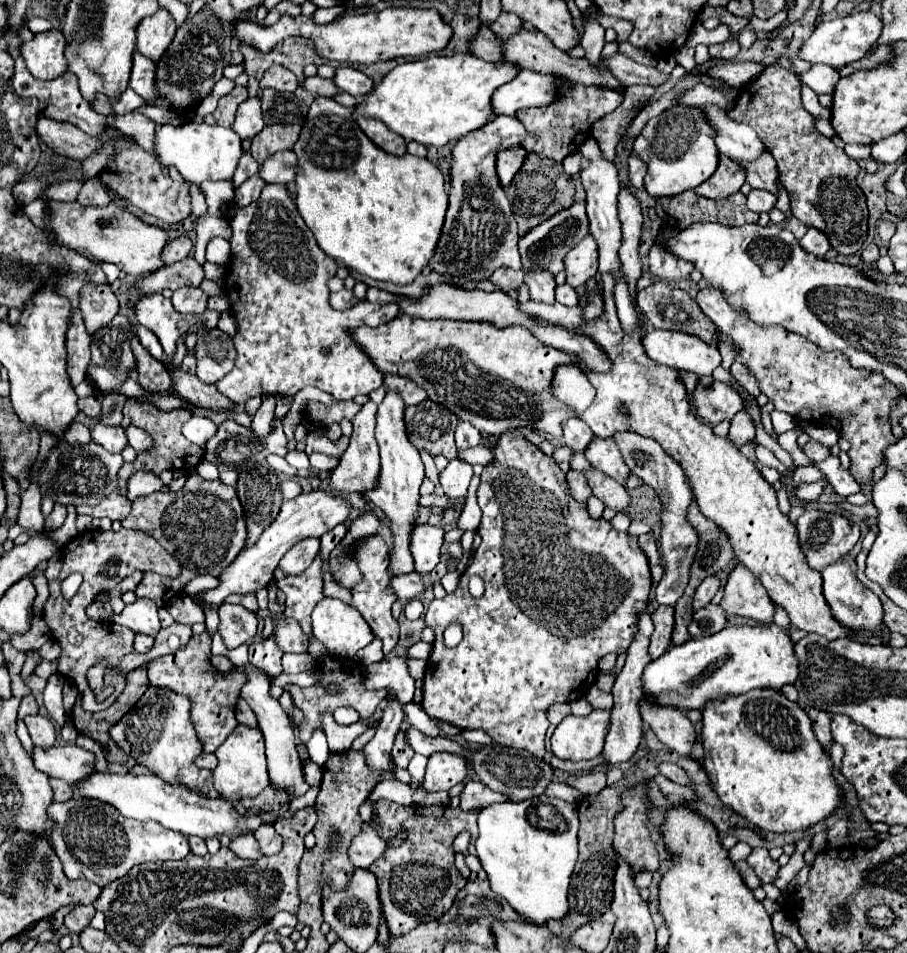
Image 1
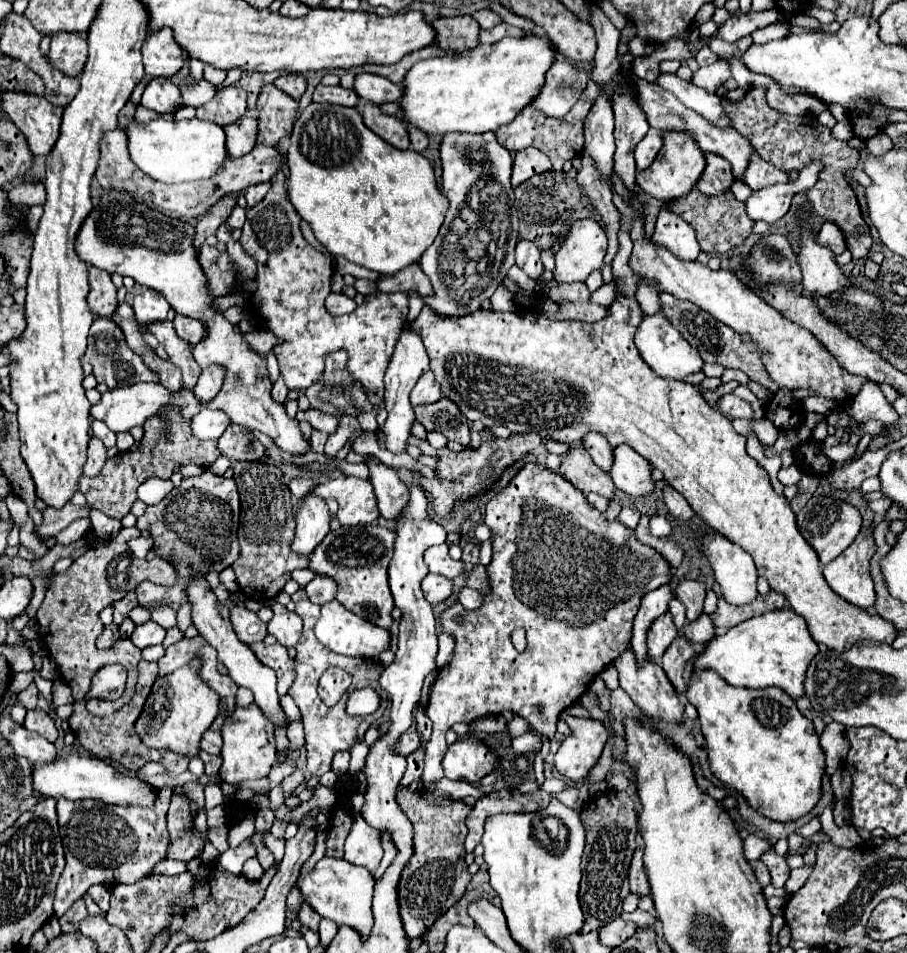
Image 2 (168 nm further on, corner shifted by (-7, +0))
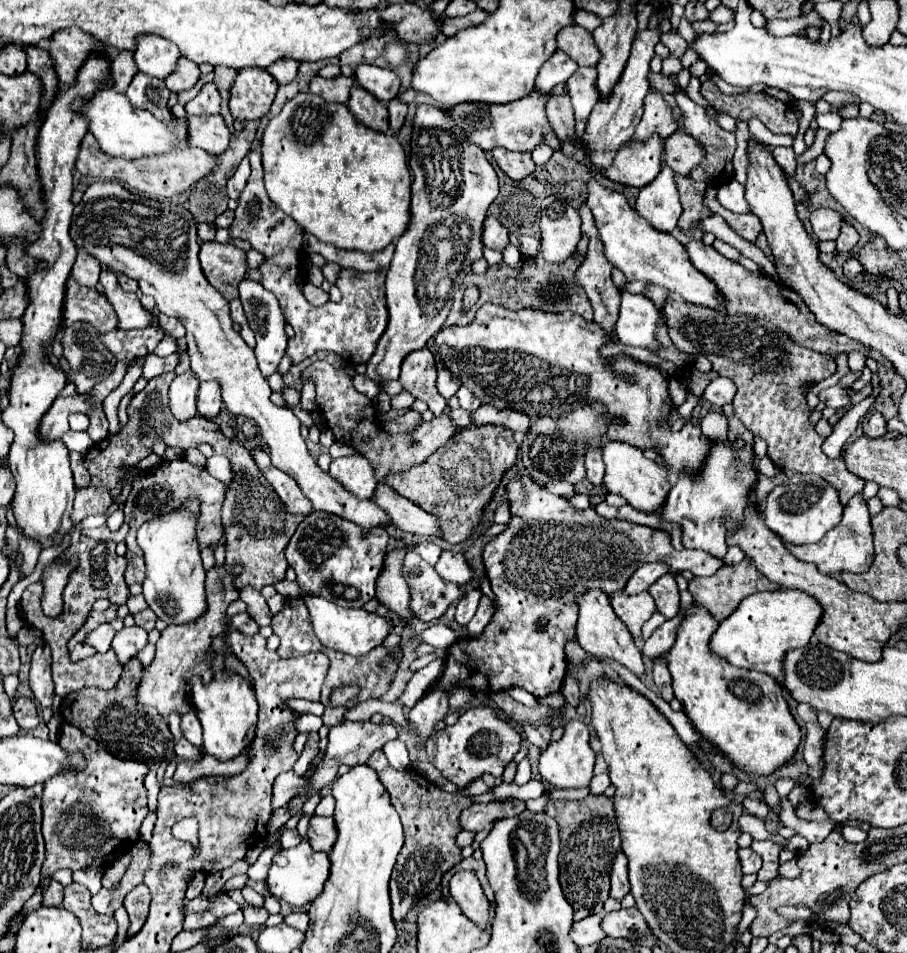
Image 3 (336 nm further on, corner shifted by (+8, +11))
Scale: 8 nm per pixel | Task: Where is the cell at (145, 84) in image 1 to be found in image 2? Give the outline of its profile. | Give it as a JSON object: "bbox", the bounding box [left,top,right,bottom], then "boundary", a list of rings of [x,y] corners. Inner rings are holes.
{"bbox":[141,77,183,115],"boundary":[[[159,77],[159,79],[153,79],[145,87],[143,97],[141,97],[141,107],[155,111],[159,115],[165,115],[165,113],[175,113],[177,109],[181,109],[183,99],[175,85],[171,85],[163,77]]]}

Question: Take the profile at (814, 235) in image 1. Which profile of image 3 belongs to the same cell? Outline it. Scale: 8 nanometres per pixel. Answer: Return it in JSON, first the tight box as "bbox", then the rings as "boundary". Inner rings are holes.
{"bbox":[810,208,842,242],"boundary":[[[818,208],[810,216],[810,224],[820,242],[836,240],[840,234],[840,222],[842,222],[842,216],[830,208]]]}

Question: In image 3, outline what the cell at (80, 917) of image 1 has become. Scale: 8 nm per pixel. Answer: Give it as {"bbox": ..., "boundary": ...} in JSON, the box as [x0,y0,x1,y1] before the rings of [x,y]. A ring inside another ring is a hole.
{"bbox":[44,880,64,908],"boundary":[[[52,880],[50,882],[50,886],[46,888],[46,892],[44,892],[44,906],[54,906],[54,908],[58,908],[60,904],[62,904],[62,900],[64,900],[64,886],[60,884],[60,882],[56,882],[56,880]]]}

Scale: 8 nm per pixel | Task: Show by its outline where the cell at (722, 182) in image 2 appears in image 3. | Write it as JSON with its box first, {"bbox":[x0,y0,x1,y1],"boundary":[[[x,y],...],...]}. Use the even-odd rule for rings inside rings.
{"bbox":[664,130,706,178],"boundary":[[[676,130],[666,140],[664,160],[680,176],[690,178],[692,170],[704,160],[704,156],[706,156],[706,150],[702,148],[702,144],[686,132]]]}

